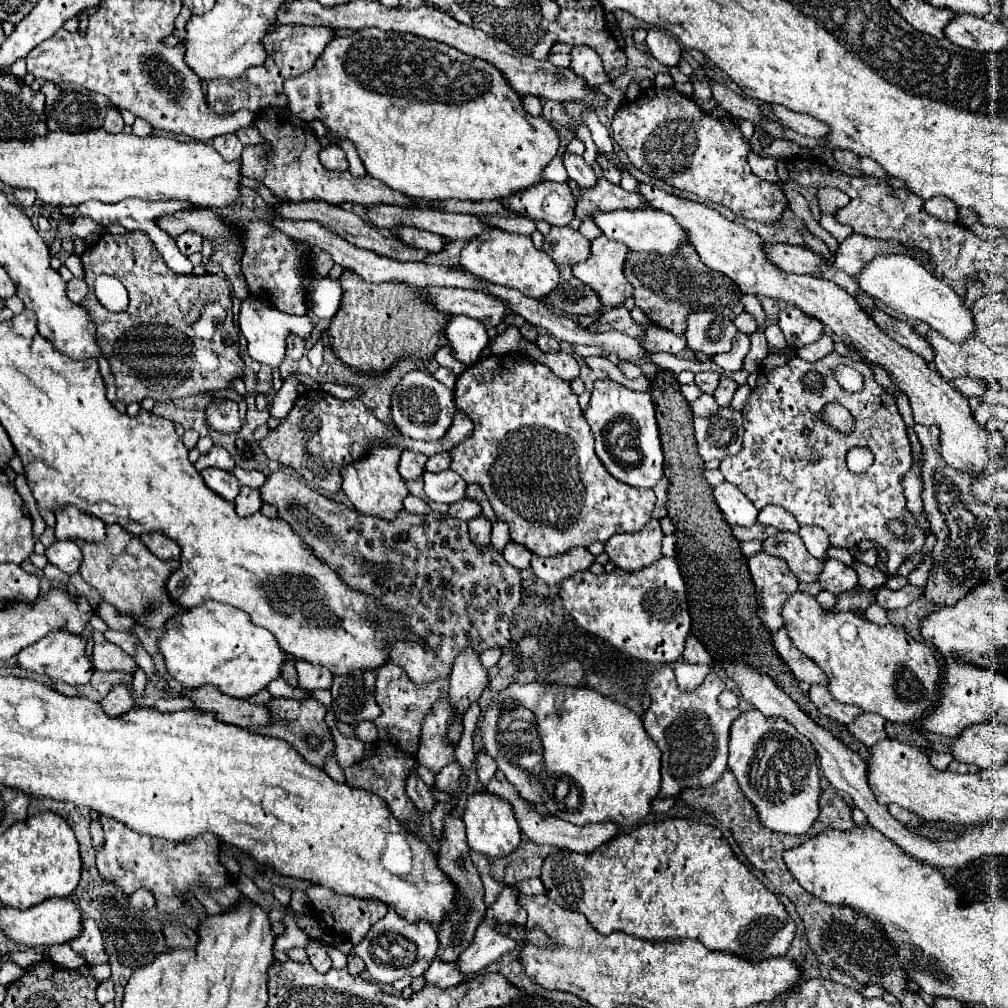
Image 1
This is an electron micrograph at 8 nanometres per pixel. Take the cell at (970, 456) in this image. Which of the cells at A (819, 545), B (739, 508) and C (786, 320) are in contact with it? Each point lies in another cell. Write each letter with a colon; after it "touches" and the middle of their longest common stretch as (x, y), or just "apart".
A: apart
B: apart
C: touches (807, 314)

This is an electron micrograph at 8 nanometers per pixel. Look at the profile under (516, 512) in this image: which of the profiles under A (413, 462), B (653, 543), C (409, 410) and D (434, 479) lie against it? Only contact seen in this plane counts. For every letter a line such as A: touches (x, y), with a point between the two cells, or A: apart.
A: apart
B: touches (628, 532)
C: touches (454, 400)
D: touches (459, 475)

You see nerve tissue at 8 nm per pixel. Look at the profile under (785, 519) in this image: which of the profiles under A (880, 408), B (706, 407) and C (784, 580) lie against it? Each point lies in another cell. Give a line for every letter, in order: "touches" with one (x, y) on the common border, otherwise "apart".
A: touches (785, 510)
B: apart
C: apart

